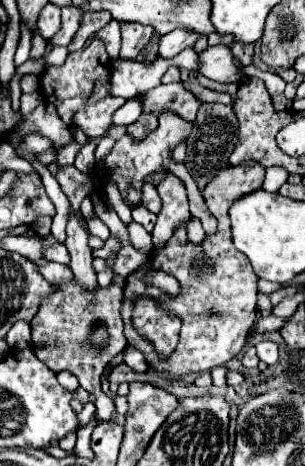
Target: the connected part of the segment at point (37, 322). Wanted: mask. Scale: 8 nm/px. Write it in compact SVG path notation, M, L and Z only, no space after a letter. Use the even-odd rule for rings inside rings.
M75 281L61 283L59 293L55 293L47 301L43 301L43 307L31 321L35 355L39 357L39 361L43 361L55 373L65 369L65 371L71 371L73 375L77 375L81 387L87 389L89 393L97 395L95 407L97 407L97 415L101 421L107 421L113 413L113 401L103 395L99 377L101 377L103 367L123 347L121 319L119 319L121 299L123 299L123 289L119 285L109 285L107 289L103 289L103 287L95 289L95 301L91 301L91 297L87 297L87 293L79 293L79 285L75 285ZM95 321L107 321L107 327L109 327L109 343L103 353L95 353L95 350L89 347L89 333L91 325Z

